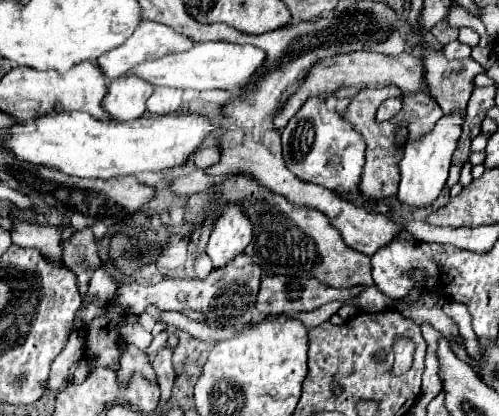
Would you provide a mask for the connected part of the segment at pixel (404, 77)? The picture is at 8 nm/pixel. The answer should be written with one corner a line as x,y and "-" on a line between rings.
356,51
356,53
346,53
346,55
336,55
336,57
328,57
318,61
310,75
306,77
306,81
300,85
300,89
288,99
286,107
280,111
280,115
274,119
274,125
278,125
278,129
284,129
288,119
292,115
296,115
296,111
306,103
306,99
314,97
314,95
332,95
334,91
342,89
342,87
352,87
352,85
360,85
360,87
368,87
374,83
386,83
386,85
396,85
404,91
404,95
416,95
416,93
426,93
430,95
430,89
426,85
426,67
424,67
424,57
420,57
418,53
408,53
402,51
398,55
386,55
386,53
378,53
378,51

